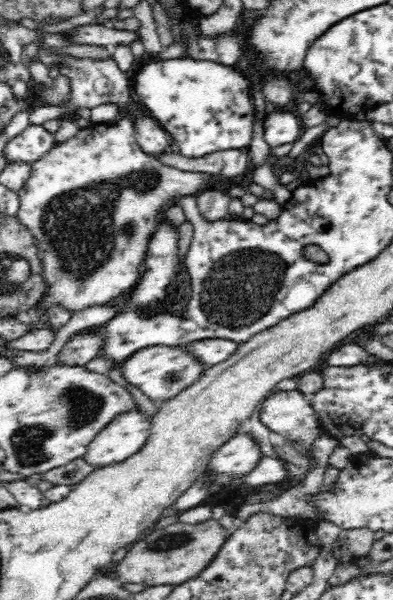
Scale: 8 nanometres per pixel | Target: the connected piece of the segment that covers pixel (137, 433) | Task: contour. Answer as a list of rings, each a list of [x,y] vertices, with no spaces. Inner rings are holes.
[[[139,408],[117,414],[89,443],[84,459],[97,469],[127,460],[146,443],[150,420]]]

